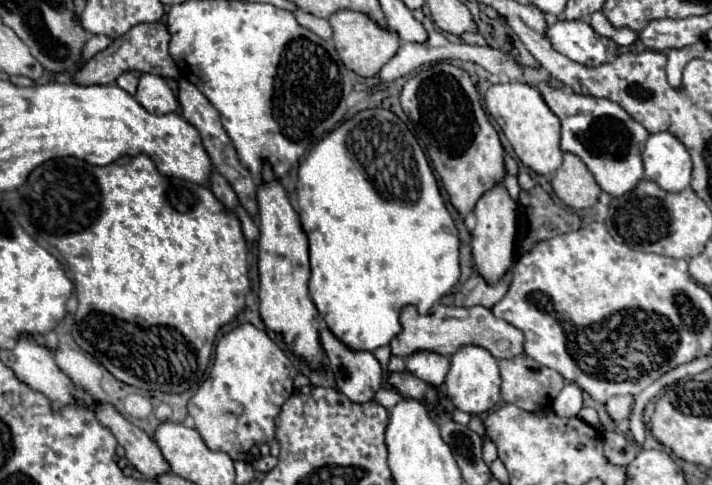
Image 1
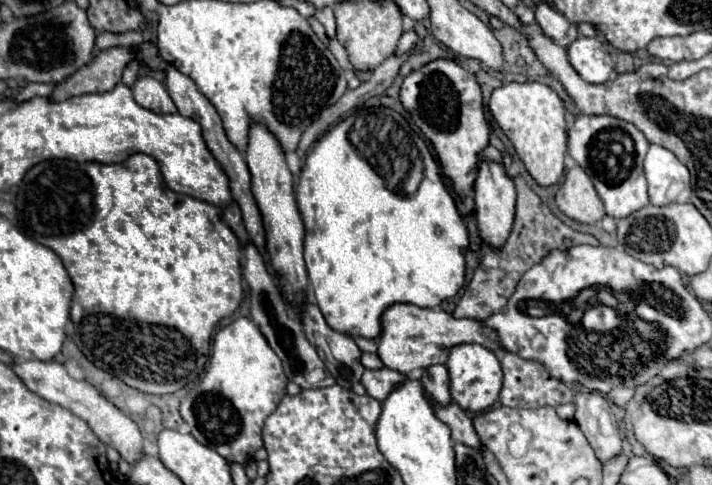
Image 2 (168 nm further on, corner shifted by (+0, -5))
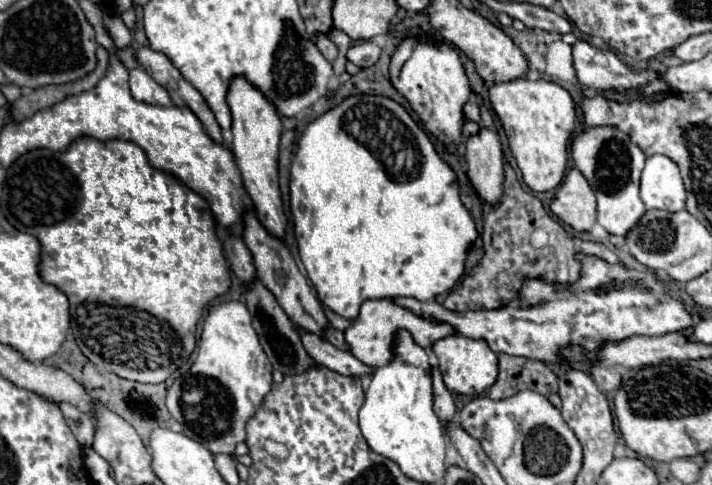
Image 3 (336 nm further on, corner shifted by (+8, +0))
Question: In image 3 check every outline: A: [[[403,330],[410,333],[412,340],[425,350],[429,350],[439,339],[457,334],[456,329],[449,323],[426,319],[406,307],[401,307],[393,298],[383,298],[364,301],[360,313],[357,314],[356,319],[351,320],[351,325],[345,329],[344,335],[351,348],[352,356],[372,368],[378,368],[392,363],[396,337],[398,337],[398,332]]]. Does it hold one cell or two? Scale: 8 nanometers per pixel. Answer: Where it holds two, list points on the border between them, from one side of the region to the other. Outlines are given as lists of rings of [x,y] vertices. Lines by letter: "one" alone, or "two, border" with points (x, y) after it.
A: one

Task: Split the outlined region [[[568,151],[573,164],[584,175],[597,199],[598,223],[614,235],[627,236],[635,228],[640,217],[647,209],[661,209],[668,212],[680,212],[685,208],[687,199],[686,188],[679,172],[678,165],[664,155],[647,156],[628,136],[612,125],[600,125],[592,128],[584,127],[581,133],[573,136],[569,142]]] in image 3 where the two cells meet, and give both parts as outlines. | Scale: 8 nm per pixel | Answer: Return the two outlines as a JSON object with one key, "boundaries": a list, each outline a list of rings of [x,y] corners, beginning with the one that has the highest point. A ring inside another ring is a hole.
{"boundaries":[[[[612,125],[584,127],[581,133],[571,138],[568,151],[573,164],[584,175],[597,199],[598,223],[608,233],[614,233],[615,236],[627,236],[627,233],[631,232],[632,228],[635,228],[640,217],[644,216],[644,212],[647,211],[644,202],[640,198],[641,171],[645,167],[647,155],[632,141],[628,133],[624,133],[624,131],[620,131],[617,127],[612,127]]],[[[659,154],[647,156],[641,171],[640,198],[647,209],[684,210],[687,192],[672,159]]]]}

